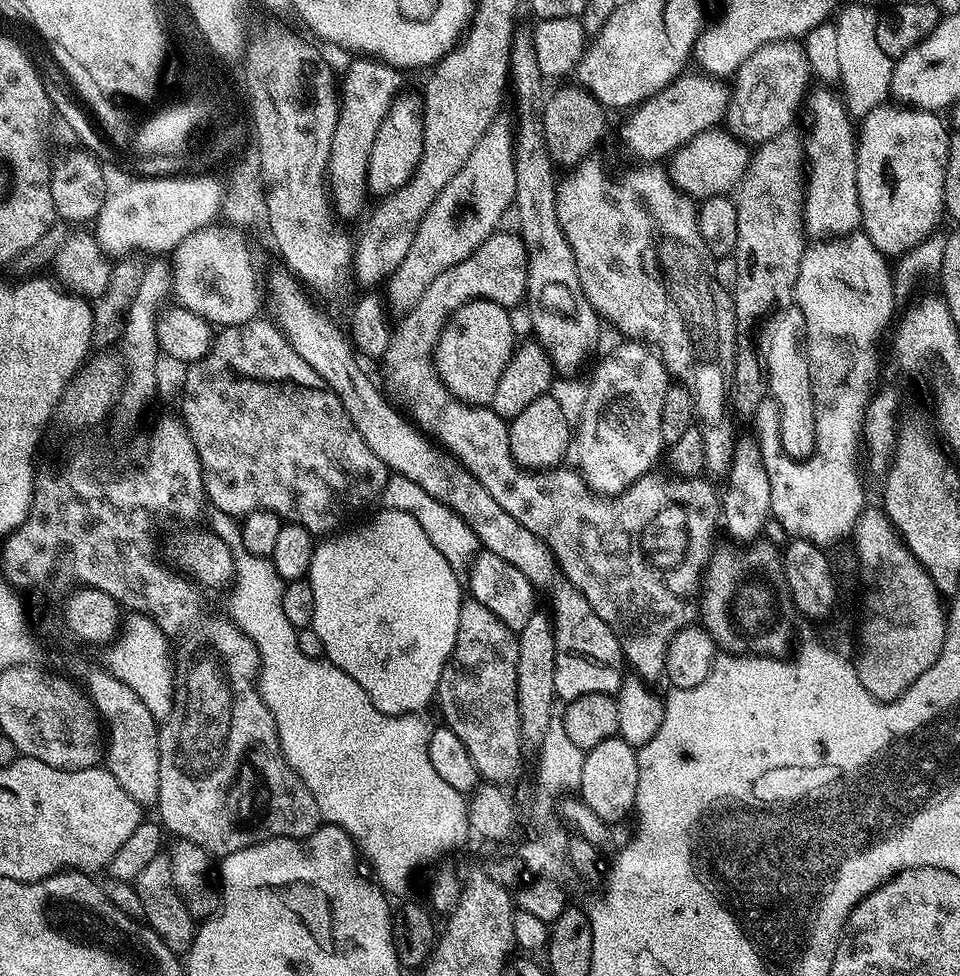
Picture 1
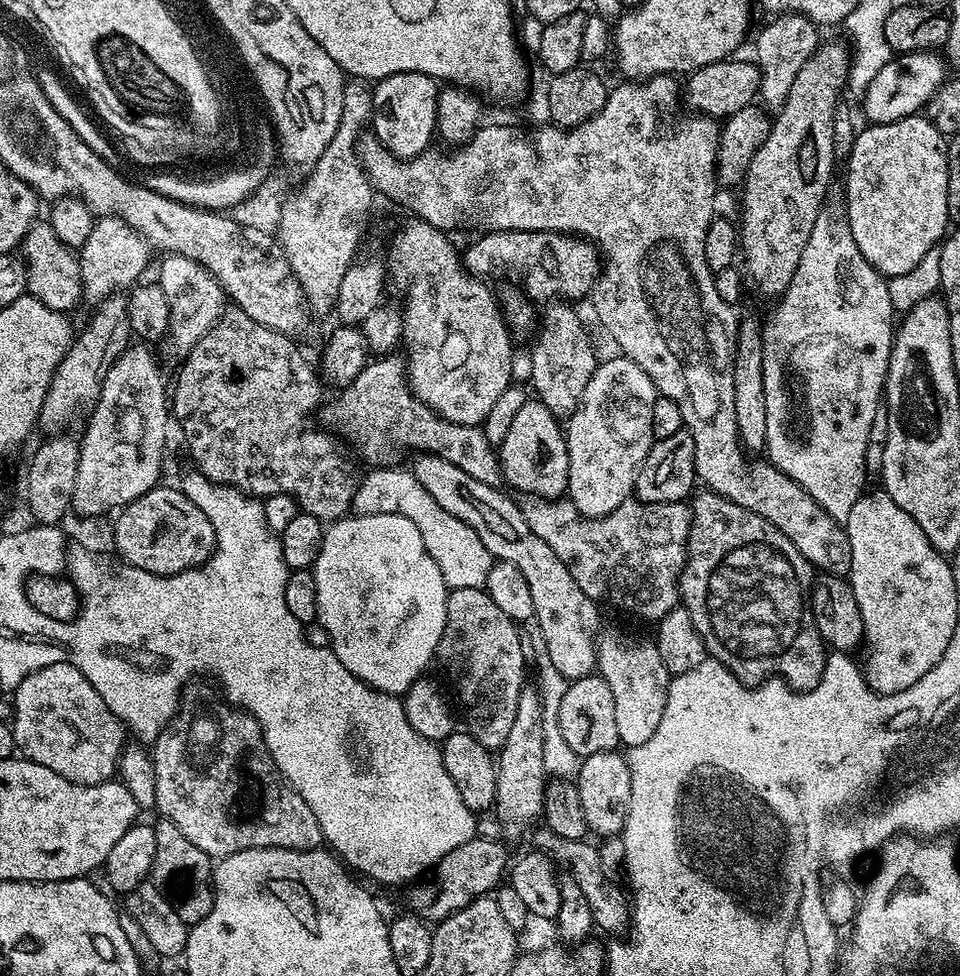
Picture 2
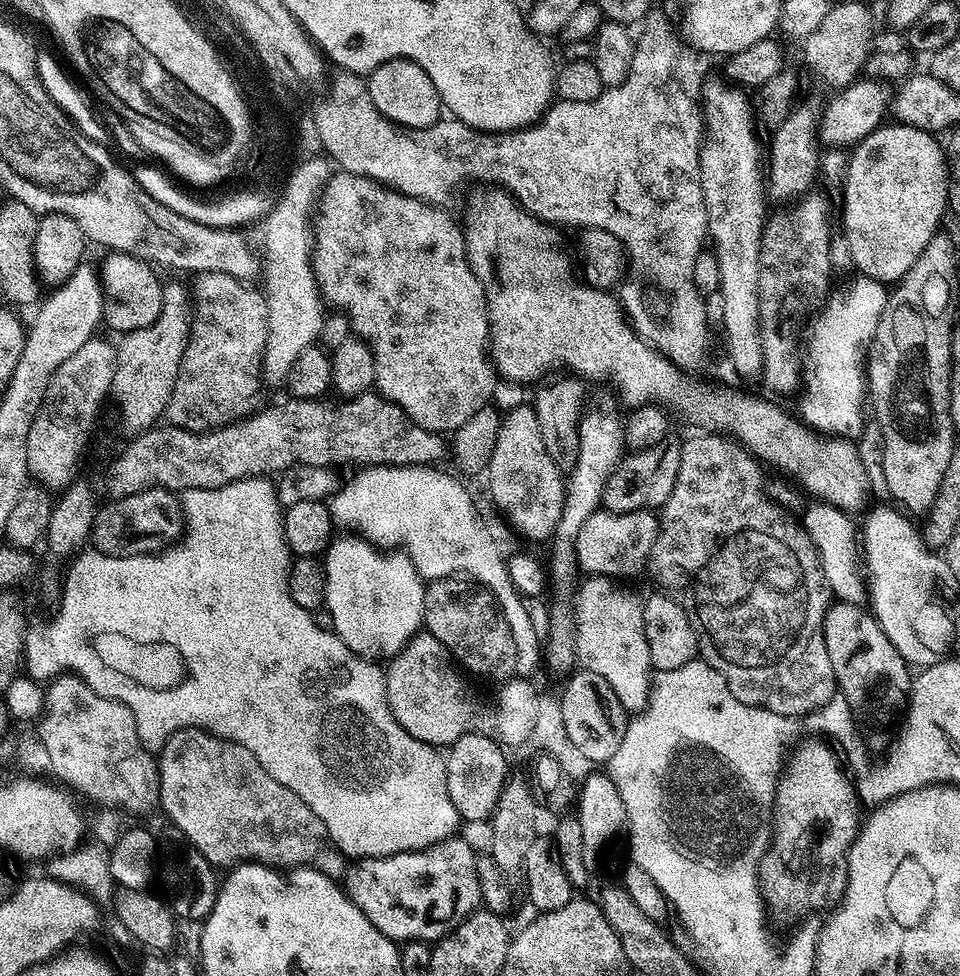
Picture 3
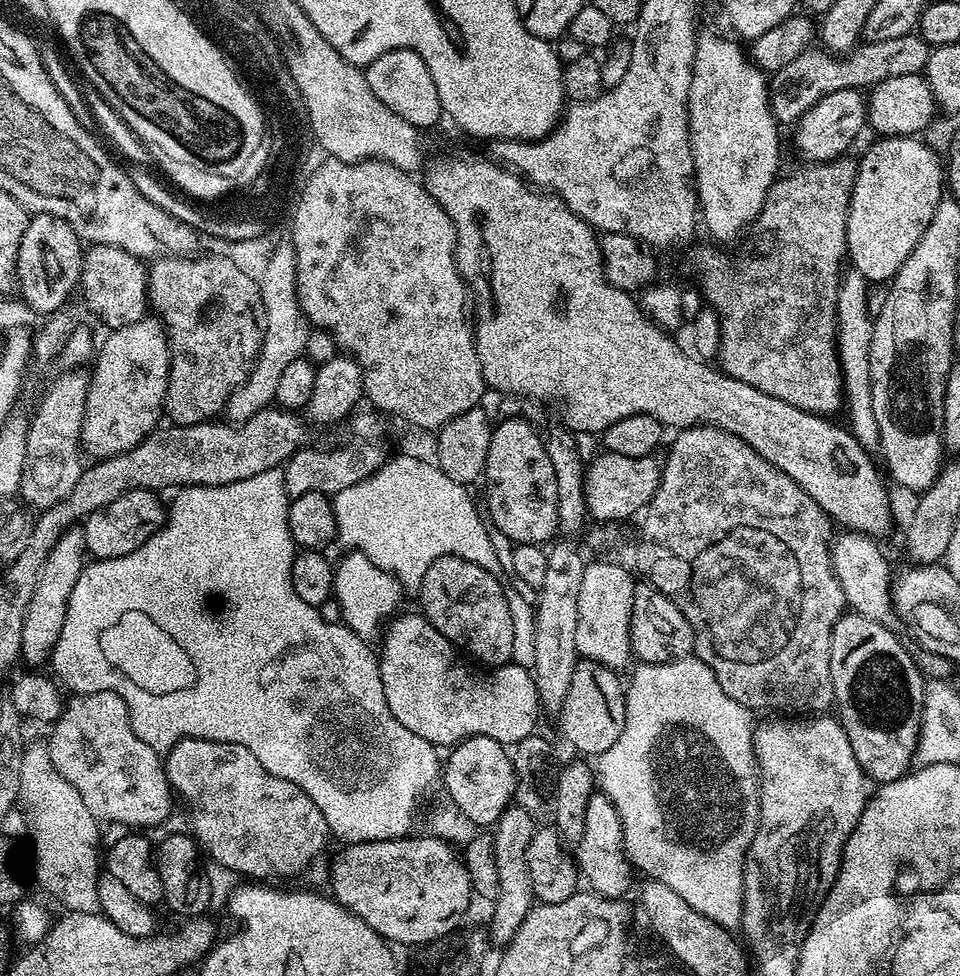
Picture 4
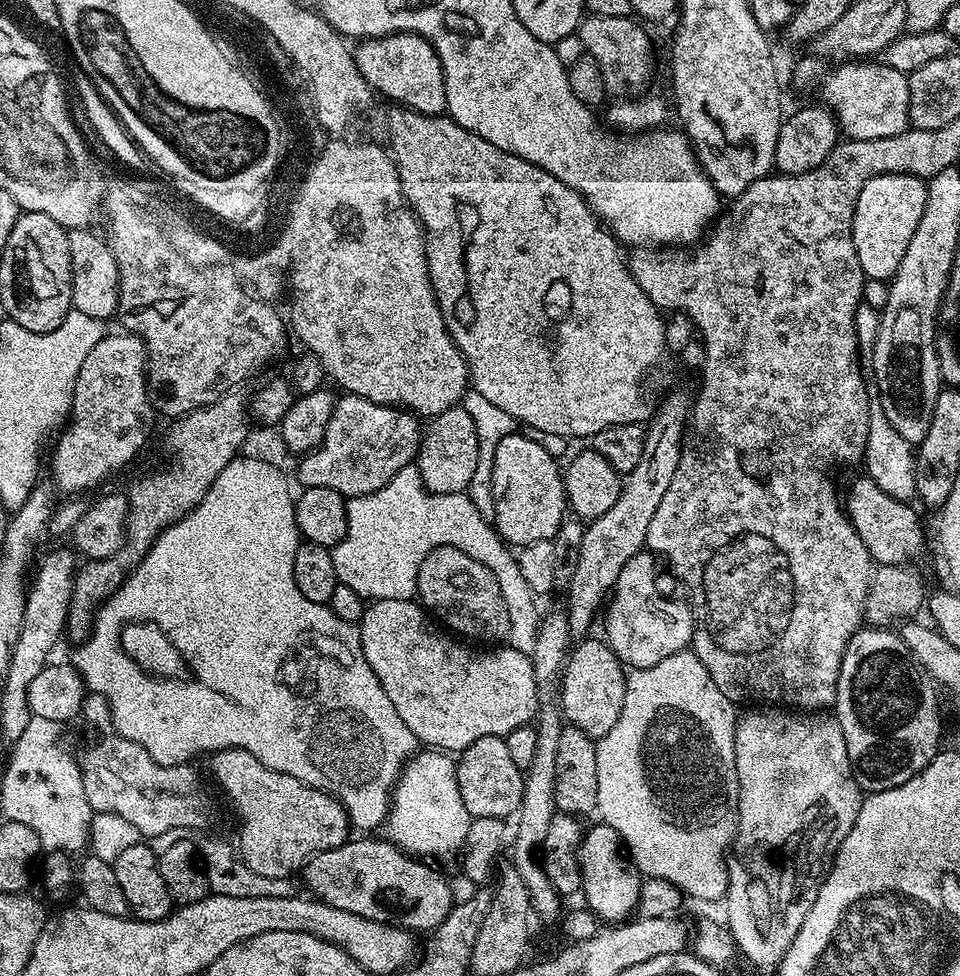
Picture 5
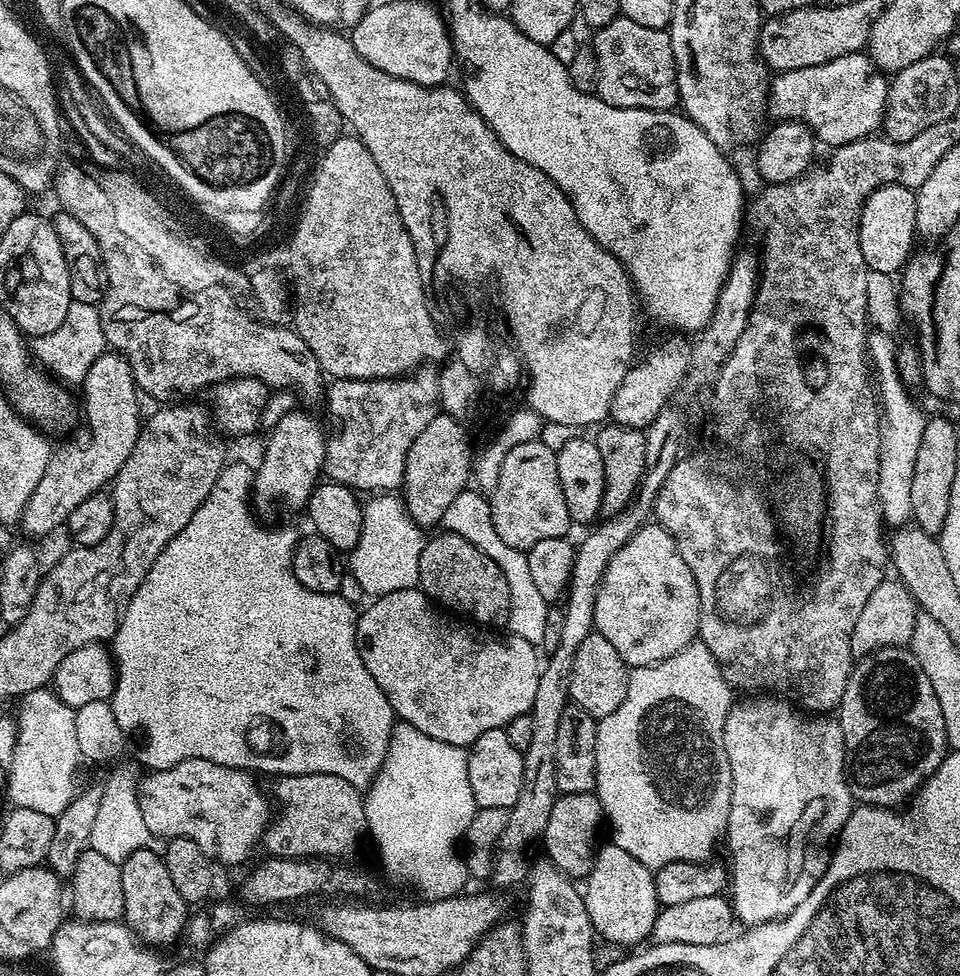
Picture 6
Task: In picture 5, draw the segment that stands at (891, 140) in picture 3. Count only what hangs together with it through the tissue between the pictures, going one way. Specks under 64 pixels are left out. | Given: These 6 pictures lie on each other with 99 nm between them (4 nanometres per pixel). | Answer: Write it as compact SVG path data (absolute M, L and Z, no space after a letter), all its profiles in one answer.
M882 174L862 186L858 206L854 206L852 233L858 262L869 281L888 282L895 276L902 254L906 254L906 246L910 246L910 238L914 238L914 230L918 230L922 210L926 210L927 193L927 183L910 174Z

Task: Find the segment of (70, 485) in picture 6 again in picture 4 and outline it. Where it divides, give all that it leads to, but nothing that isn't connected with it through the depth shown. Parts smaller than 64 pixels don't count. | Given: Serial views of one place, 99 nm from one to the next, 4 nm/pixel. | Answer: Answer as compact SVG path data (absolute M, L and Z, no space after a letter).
M145 318L130 326L113 328L107 335L101 344L99 341L94 356L96 365L90 368L86 410L80 431L81 449L96 460L122 454L157 431L164 412L172 357L168 350L167 331L159 319Z

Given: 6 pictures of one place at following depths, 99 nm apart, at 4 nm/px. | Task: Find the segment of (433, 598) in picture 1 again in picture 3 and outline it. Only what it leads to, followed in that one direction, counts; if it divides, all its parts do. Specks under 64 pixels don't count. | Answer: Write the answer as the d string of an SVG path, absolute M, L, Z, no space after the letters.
M340 534L333 539L322 560L326 578L324 608L332 619L331 631L351 650L353 656L360 656L369 662L388 662L399 655L412 637L421 631L426 584L406 551L379 552L376 548L379 547L373 541L360 534Z

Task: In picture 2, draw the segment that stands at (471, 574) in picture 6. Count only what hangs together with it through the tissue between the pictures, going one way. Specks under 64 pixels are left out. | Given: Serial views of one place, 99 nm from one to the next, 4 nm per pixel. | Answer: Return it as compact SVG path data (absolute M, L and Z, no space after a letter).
M454 588L448 593L446 602L446 622L444 633L440 639L438 660L444 663L448 676L456 680L456 696L464 707L466 730L482 746L490 750L503 748L506 734L510 726L514 726L514 718L518 710L518 698L521 688L525 687L524 664L526 657L522 654L522 632L518 630L517 621L512 620L495 604L494 598L484 588Z

